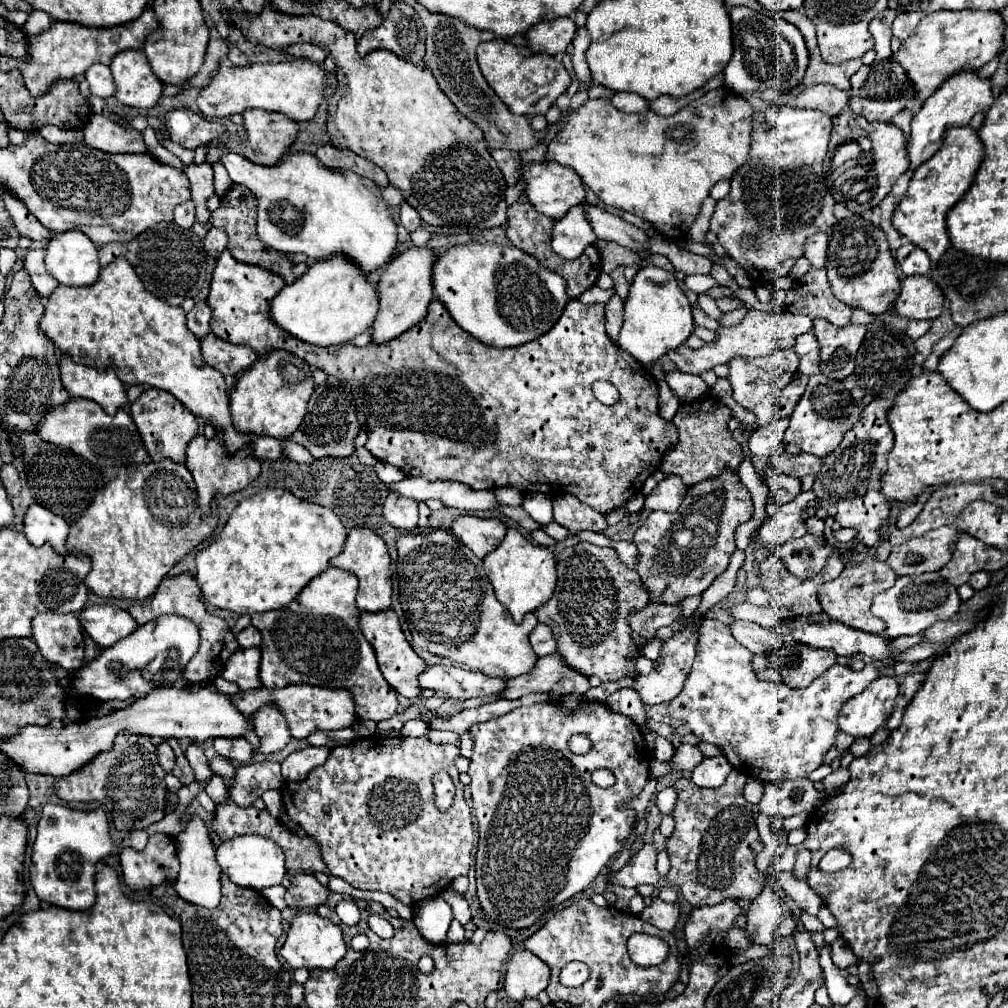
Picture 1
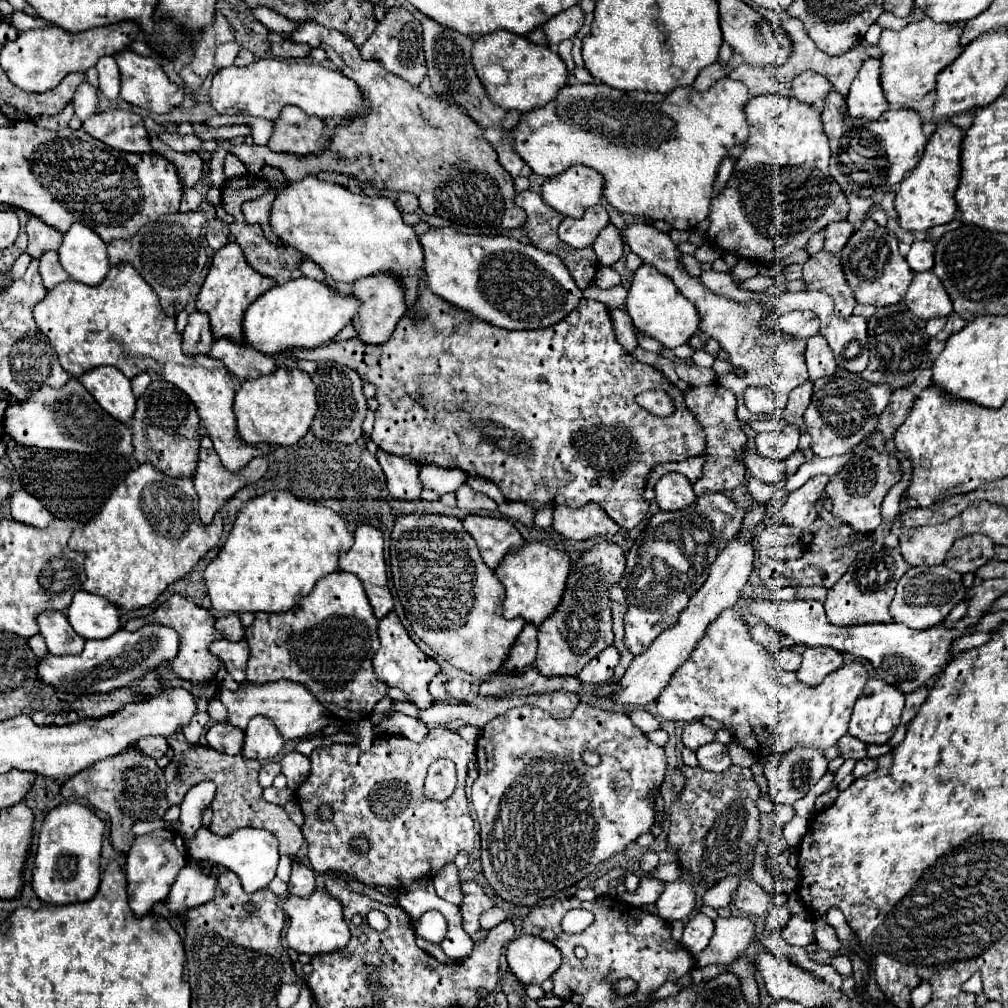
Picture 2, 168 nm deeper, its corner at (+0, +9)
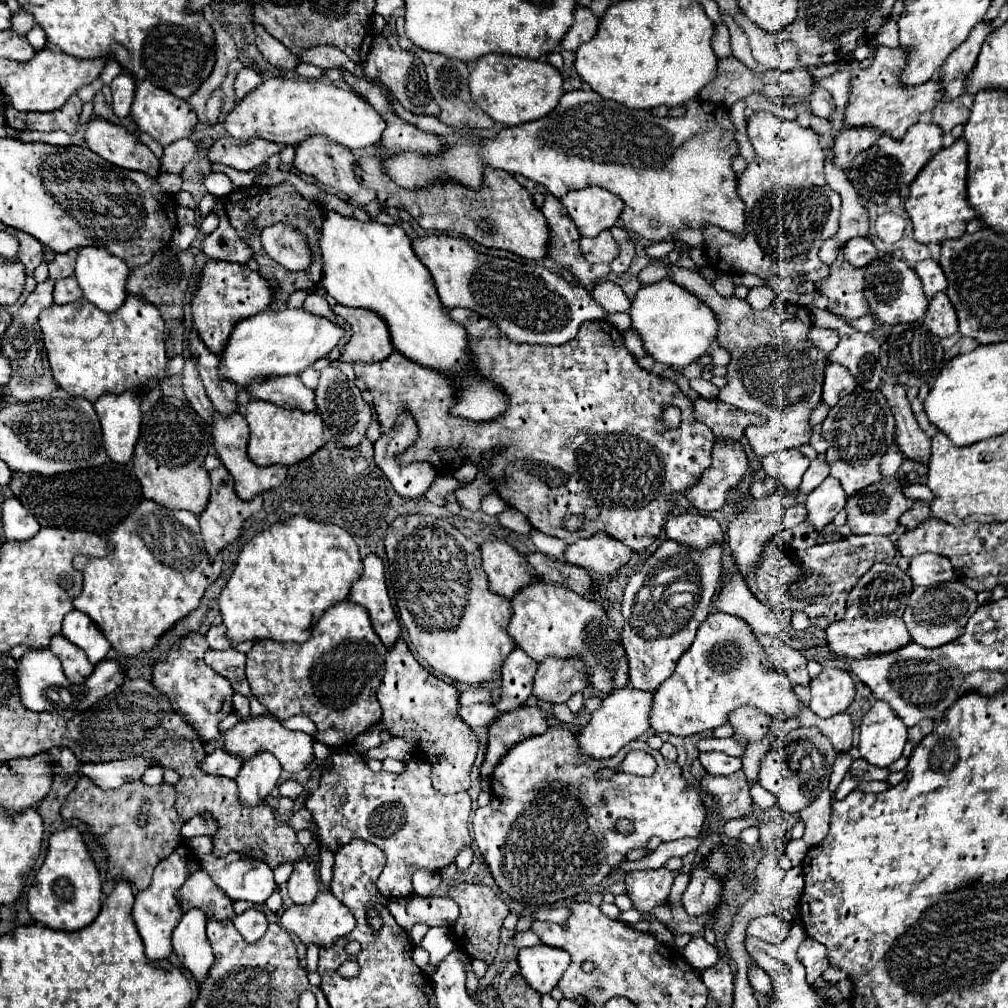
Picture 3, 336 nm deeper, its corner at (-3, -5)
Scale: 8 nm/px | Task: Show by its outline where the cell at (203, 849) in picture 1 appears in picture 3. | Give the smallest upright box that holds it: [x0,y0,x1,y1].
[173,909,213,985]

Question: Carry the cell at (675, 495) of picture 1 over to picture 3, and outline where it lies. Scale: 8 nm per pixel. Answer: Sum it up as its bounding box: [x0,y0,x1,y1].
[665,513,723,549]

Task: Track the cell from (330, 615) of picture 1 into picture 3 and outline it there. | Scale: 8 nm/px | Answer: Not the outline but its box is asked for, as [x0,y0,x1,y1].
[247,601,385,749]

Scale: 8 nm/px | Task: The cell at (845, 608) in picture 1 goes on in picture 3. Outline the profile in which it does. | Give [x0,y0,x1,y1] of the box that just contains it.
[825,563,911,661]

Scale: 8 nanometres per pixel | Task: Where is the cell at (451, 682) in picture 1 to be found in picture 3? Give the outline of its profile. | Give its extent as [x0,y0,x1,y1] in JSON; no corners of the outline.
[461,705,499,727]

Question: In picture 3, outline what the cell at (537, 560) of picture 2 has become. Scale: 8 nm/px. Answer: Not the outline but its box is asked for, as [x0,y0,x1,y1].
[509,583,629,693]

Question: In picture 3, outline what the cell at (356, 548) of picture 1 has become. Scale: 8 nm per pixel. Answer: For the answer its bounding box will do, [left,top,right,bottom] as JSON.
[349,555,401,649]

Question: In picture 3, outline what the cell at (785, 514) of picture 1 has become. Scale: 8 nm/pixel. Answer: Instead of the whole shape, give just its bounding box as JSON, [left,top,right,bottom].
[807,477,847,529]

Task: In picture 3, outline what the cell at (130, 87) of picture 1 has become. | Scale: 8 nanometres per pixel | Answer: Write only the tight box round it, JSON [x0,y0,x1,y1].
[131,81,197,147]

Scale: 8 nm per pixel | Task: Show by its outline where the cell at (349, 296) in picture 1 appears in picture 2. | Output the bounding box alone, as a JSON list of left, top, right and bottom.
[244,277,360,355]

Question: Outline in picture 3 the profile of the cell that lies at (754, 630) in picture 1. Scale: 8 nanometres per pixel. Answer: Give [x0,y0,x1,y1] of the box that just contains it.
[767,645,811,687]

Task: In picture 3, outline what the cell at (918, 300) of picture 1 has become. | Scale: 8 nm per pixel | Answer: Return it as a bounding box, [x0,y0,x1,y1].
[923,293,957,337]

